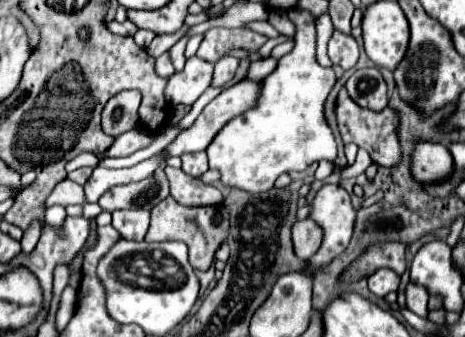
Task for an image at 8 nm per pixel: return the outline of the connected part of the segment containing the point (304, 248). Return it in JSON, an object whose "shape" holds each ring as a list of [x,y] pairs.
{"shape":[[[303,219],[293,225],[293,245],[297,257],[311,259],[319,251],[321,239],[321,227],[317,227],[317,223],[313,223],[311,219]]]}

